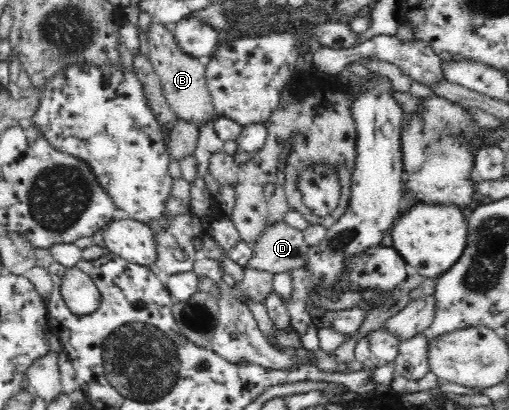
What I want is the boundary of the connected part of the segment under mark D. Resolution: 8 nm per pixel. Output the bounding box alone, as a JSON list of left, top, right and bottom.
[248,221,308,274]

